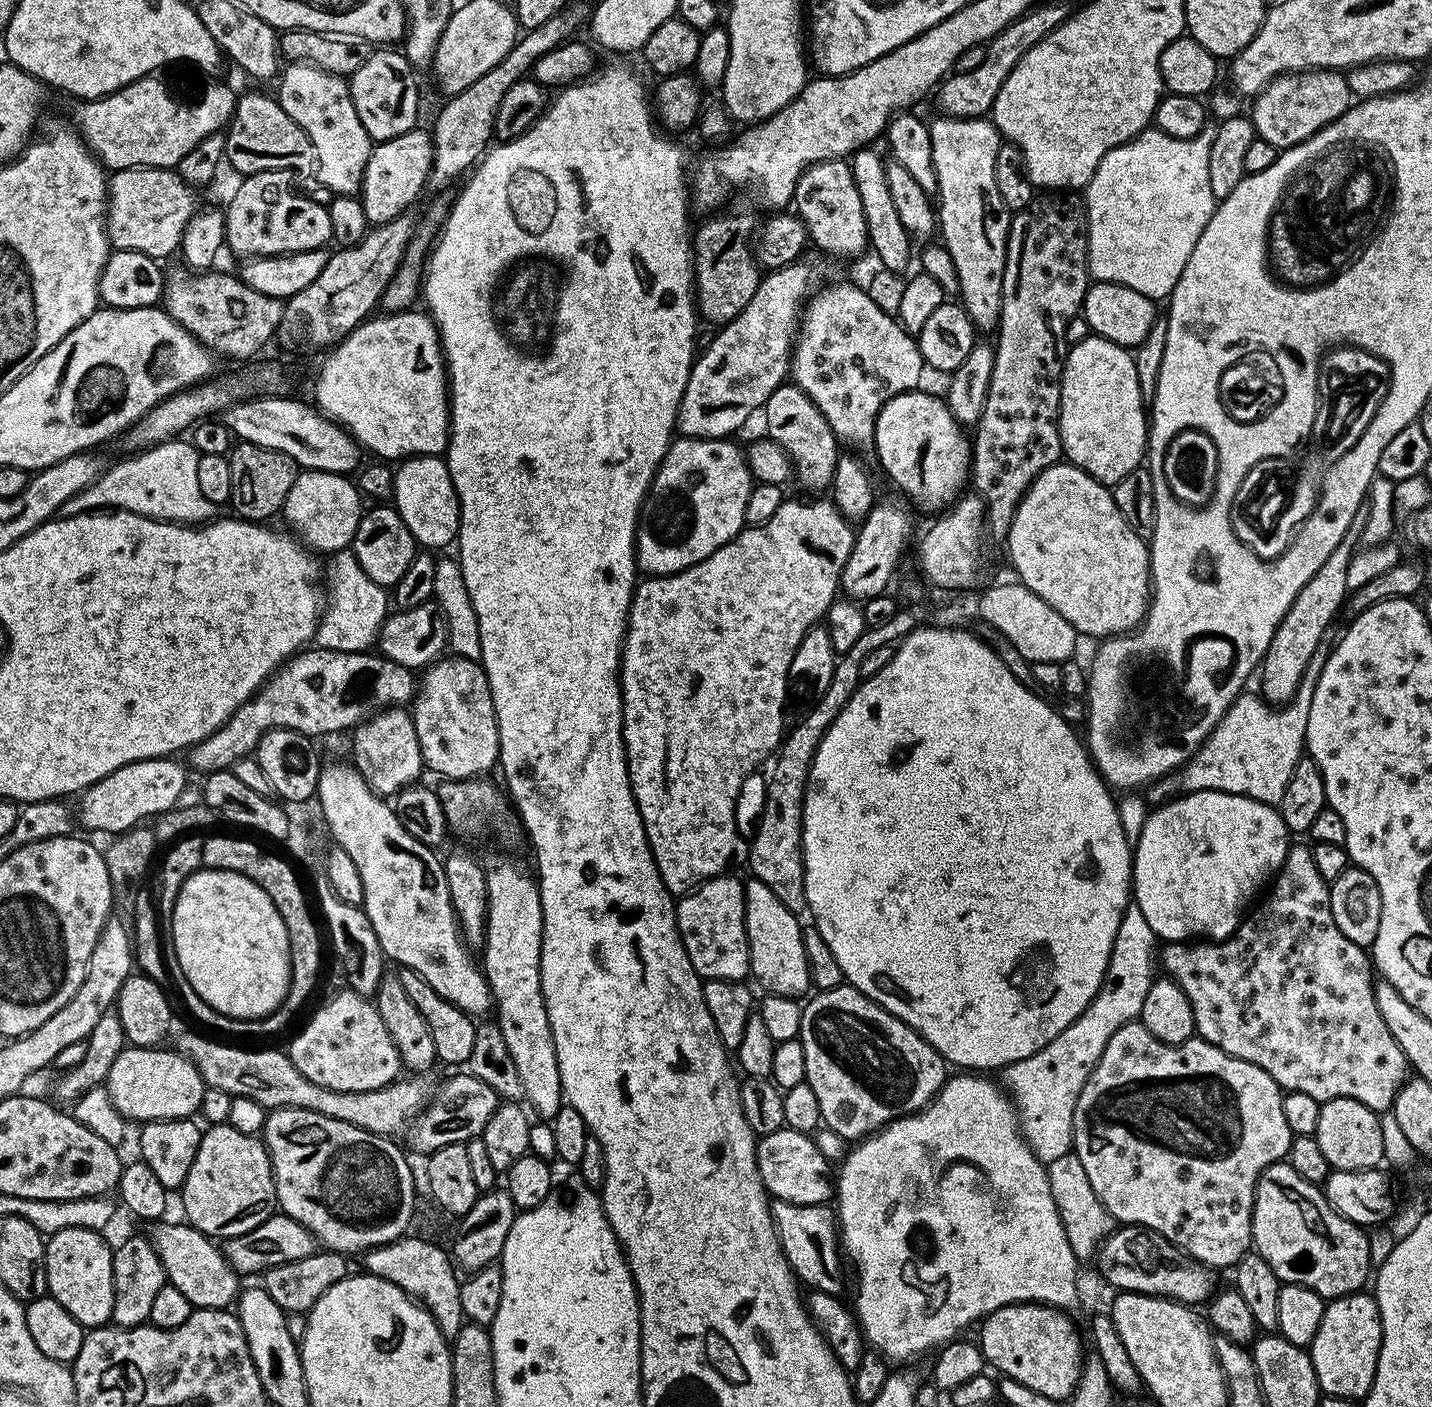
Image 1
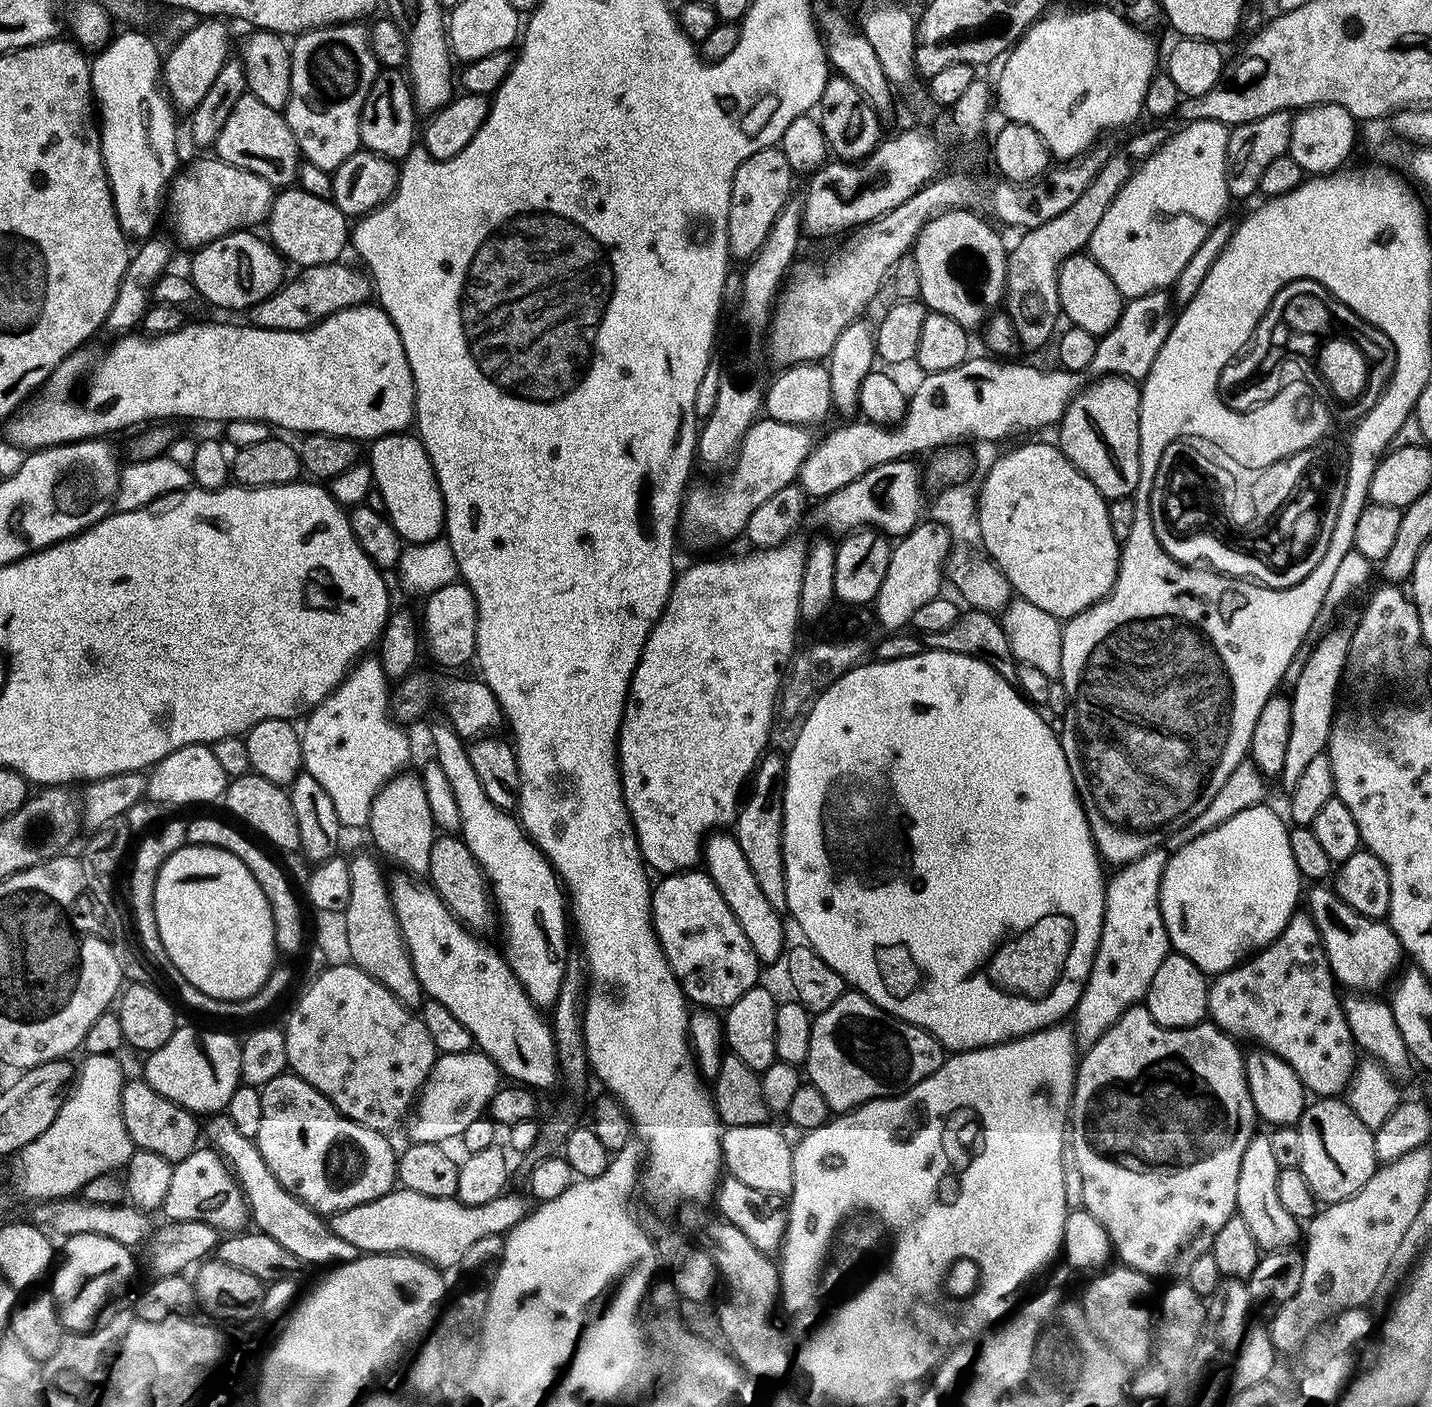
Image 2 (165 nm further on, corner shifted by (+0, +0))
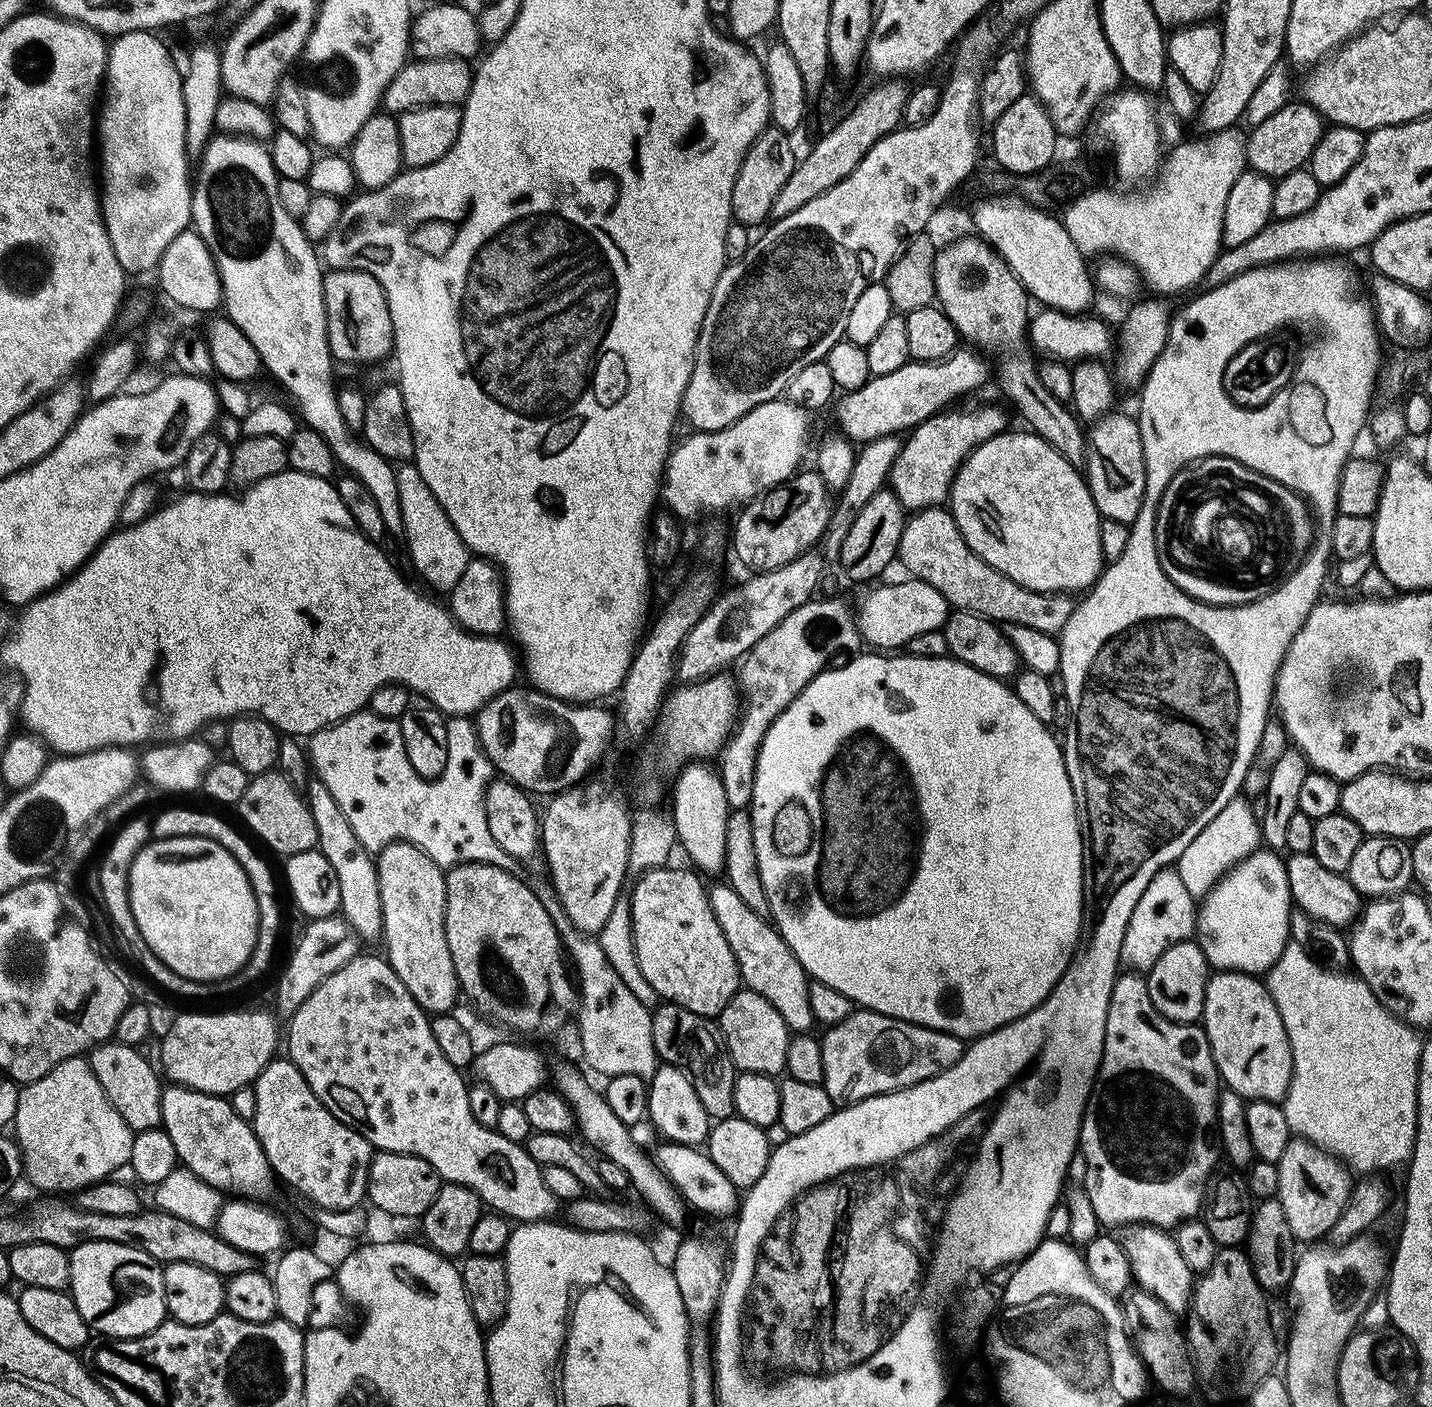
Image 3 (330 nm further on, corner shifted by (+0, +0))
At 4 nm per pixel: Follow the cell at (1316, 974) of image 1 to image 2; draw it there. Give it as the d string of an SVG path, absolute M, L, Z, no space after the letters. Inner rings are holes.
M1300 910L1290 918L1286 930L1273 944L1260 949L1229 972L1211 977L1208 986L1208 1016L1211 1023L1229 1036L1245 1036L1248 1040L1257 1040L1261 1049L1273 1052L1286 1061L1313 1097L1336 1098L1351 1085L1358 1067L1358 1045L1352 1038L1342 996L1341 993L1336 993L1336 988L1338 989L1338 981L1332 975L1332 967L1326 958L1326 950L1316 923L1307 911Z

